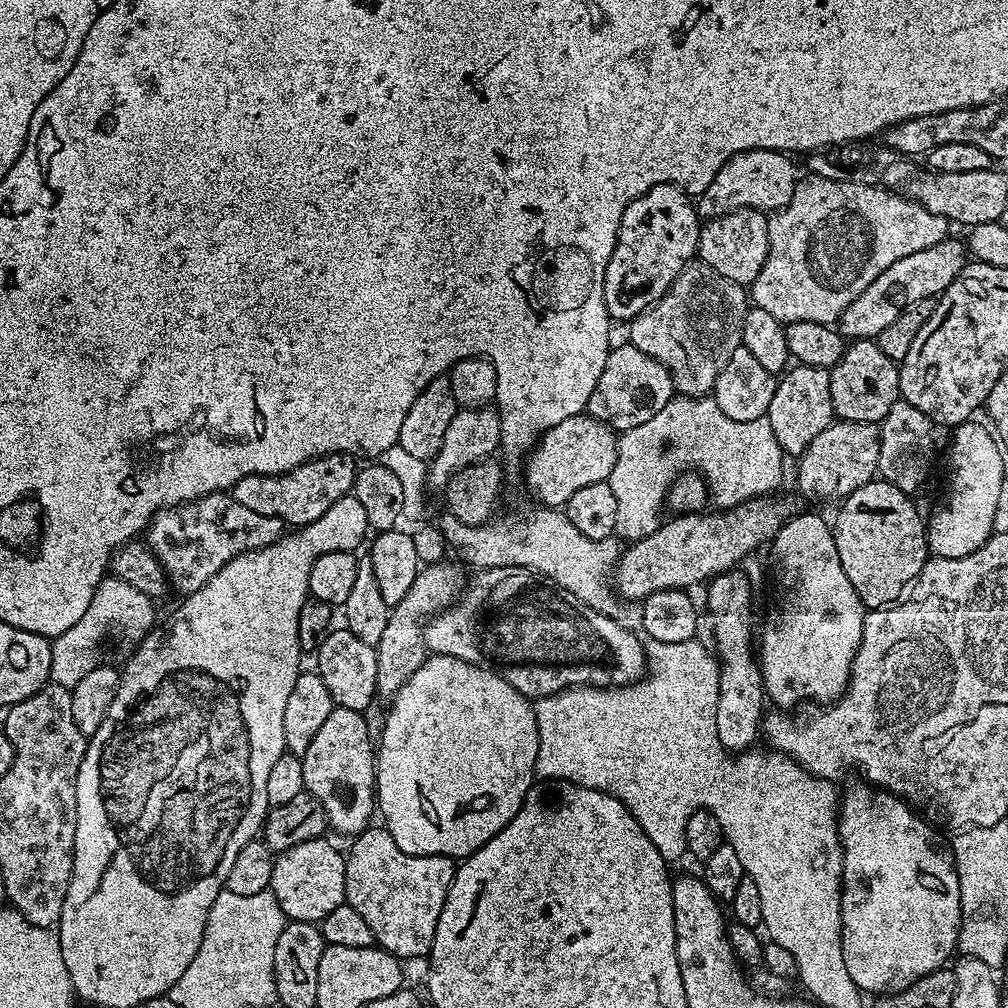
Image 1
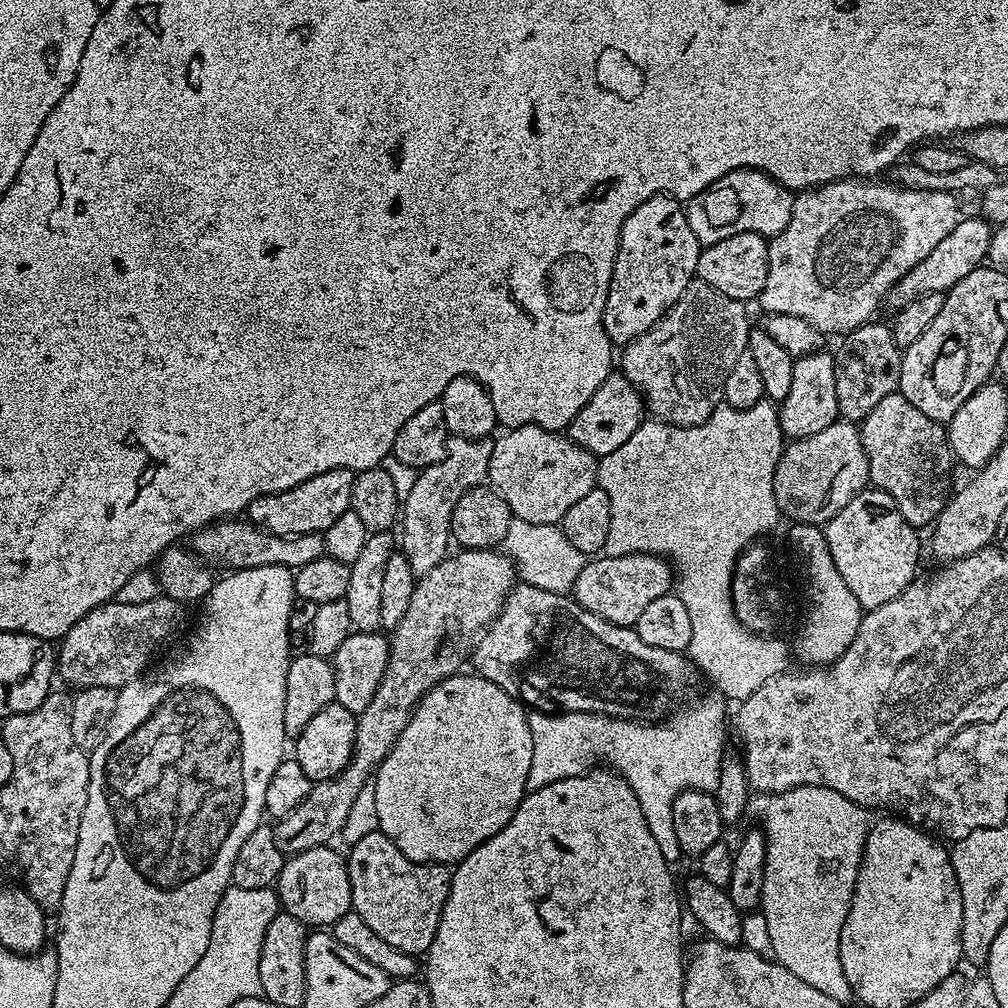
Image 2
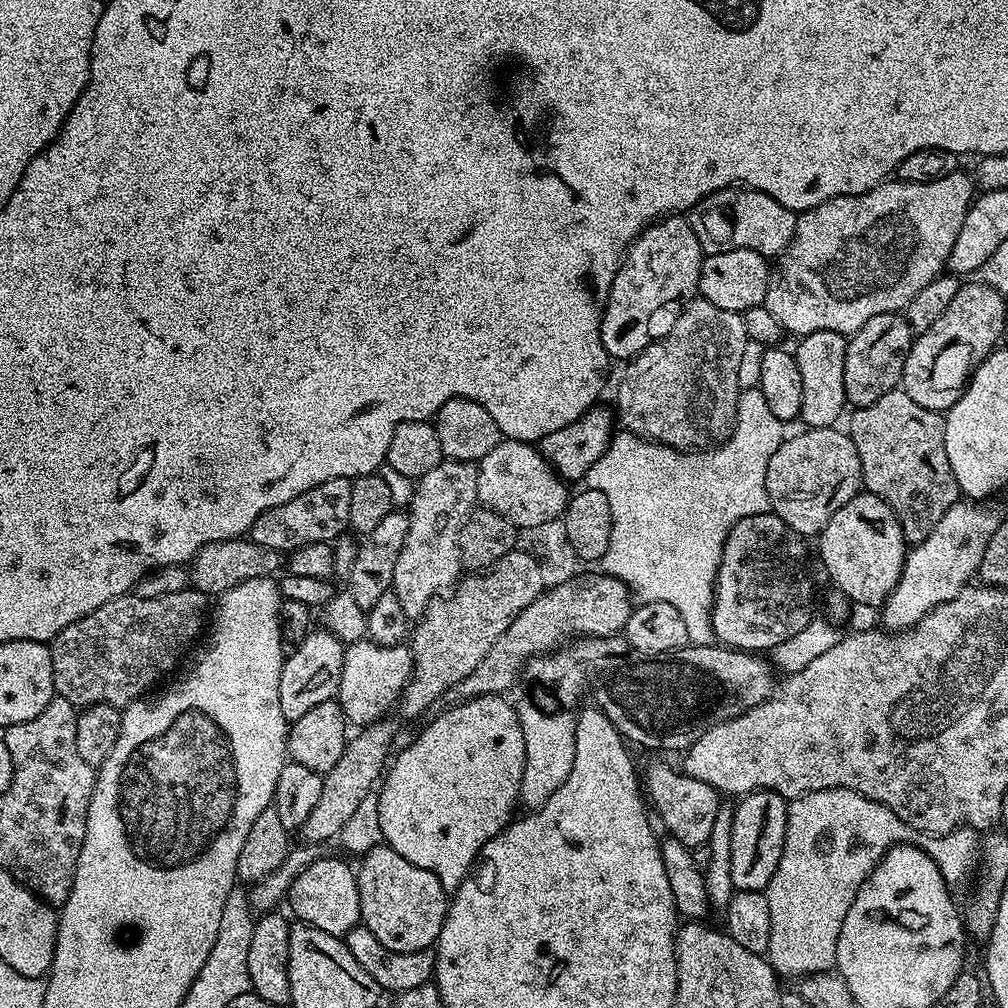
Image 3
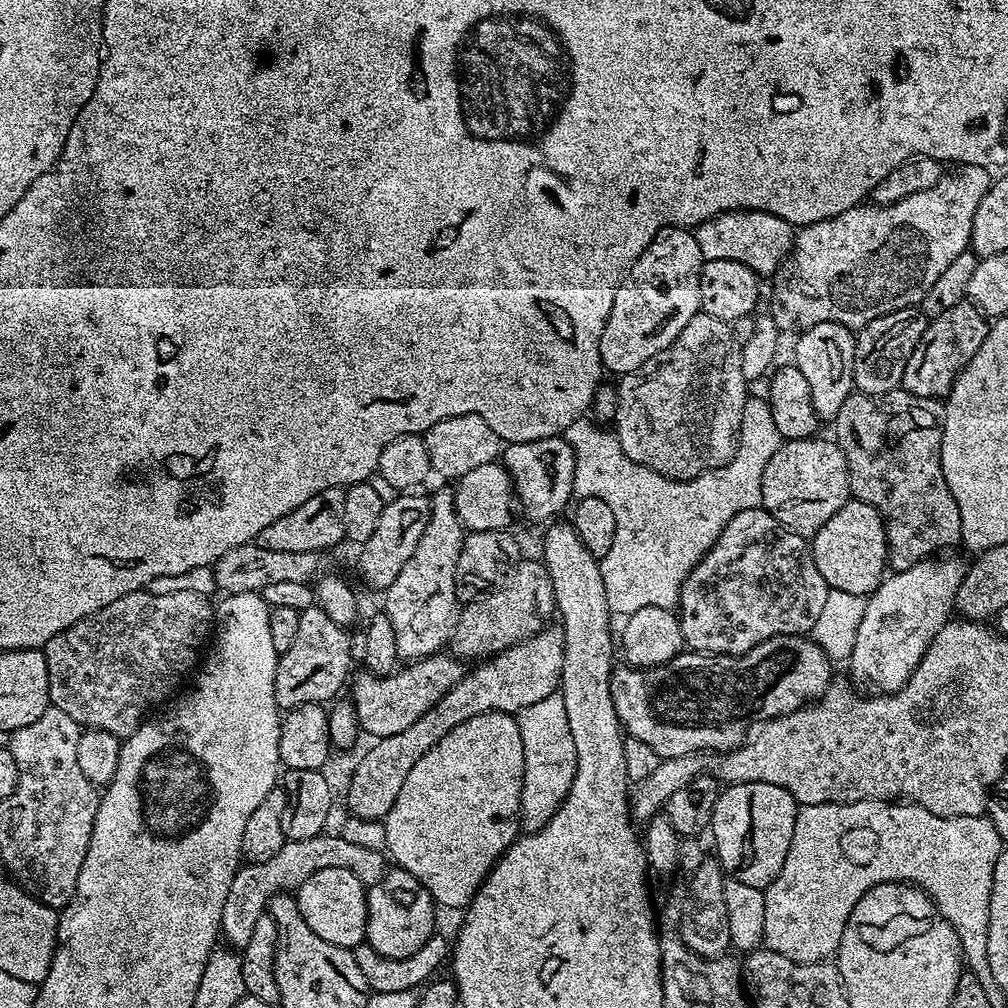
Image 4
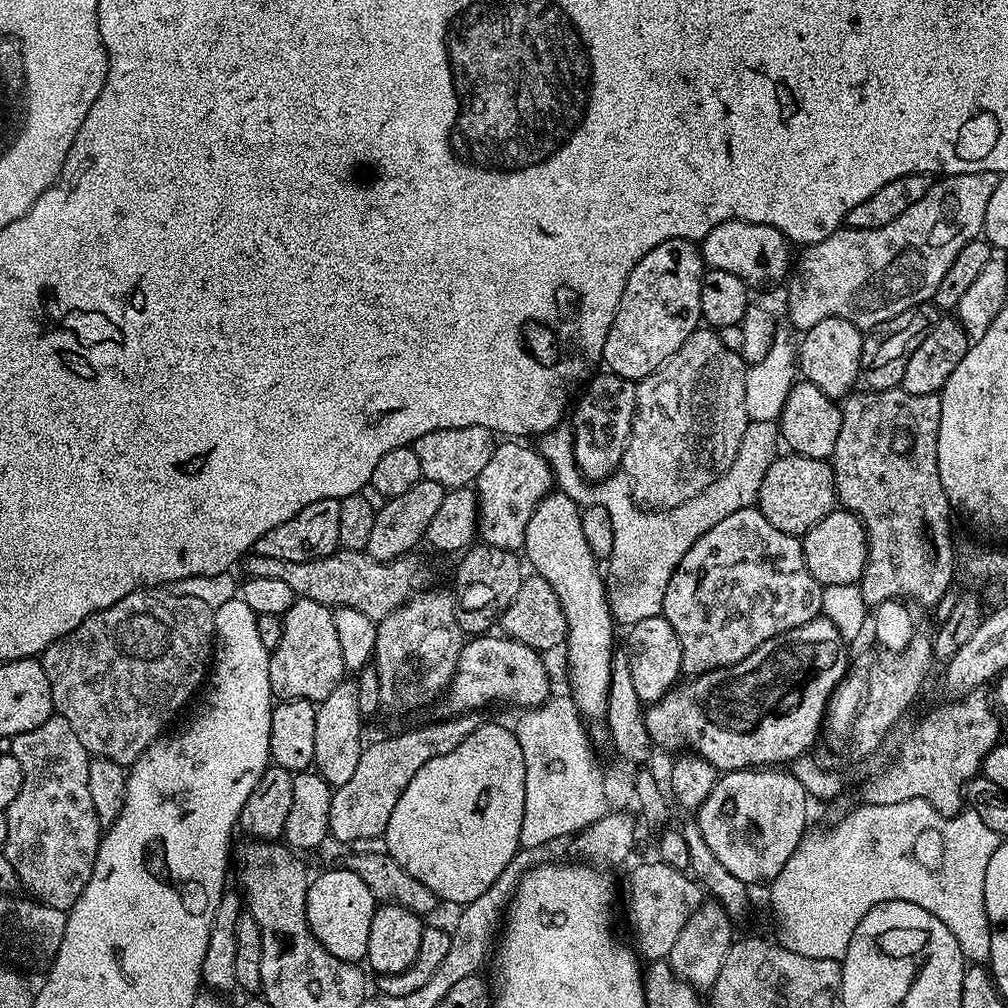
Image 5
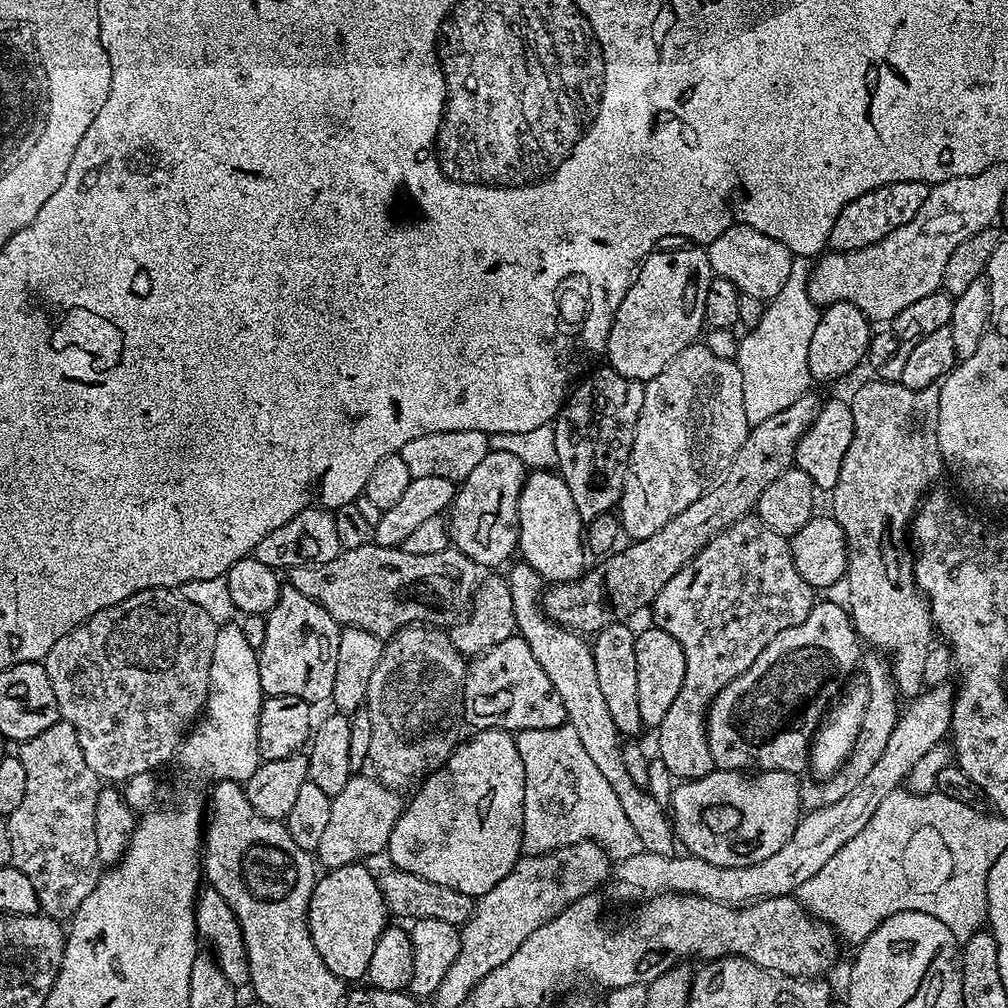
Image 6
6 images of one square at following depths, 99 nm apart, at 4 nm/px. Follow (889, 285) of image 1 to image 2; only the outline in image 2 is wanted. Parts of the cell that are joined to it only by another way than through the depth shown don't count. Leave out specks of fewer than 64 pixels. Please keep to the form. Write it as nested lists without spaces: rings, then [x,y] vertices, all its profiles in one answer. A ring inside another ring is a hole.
[[[979,215],[976,216],[970,217],[969,220],[968,217],[960,219],[958,226],[954,226],[954,230],[950,230],[950,234],[946,234],[946,238],[942,238],[942,242],[938,242],[938,246],[934,246],[934,250],[930,250],[930,254],[926,254],[926,258],[922,258],[922,262],[918,262],[918,266],[914,266],[914,270],[906,273],[888,291],[886,304],[887,307],[890,306],[889,309],[895,310],[906,306],[906,302],[914,302],[914,298],[918,298],[922,294],[948,292],[954,286],[958,286],[958,282],[962,282],[962,278],[966,278],[966,274],[970,274],[970,270],[981,268],[988,260],[994,228],[987,220]]]

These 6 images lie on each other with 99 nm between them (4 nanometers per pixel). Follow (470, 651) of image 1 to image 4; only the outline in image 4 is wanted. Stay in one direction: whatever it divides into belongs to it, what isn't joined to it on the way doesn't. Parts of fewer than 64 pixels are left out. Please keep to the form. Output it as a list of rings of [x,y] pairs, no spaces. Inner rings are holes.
[[[807,635],[775,636],[741,656],[711,656],[709,652],[685,650],[670,662],[653,668],[623,667],[613,667],[610,682],[620,726],[627,735],[638,738],[638,742],[646,742],[661,758],[678,758],[695,752],[731,752],[748,739],[757,722],[785,716],[819,700],[834,680],[833,661]]]

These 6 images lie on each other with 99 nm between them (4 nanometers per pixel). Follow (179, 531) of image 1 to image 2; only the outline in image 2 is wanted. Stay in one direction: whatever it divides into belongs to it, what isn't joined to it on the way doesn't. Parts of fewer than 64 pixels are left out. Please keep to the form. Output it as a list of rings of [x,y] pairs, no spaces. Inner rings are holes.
[[[225,518],[215,524],[207,524],[205,528],[191,533],[191,540],[191,551],[205,562],[221,564],[224,570],[258,566],[286,566],[295,570],[306,566],[306,562],[314,562],[314,558],[325,555],[326,552],[324,537],[319,532],[301,536],[275,536],[264,532],[247,518]]]

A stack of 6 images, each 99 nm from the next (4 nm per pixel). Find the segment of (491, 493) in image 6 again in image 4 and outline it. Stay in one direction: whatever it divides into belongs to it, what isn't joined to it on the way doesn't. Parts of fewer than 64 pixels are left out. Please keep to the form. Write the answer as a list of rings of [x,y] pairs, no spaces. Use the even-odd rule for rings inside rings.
[[[551,436],[521,444],[508,444],[503,449],[502,463],[505,470],[512,476],[514,496],[519,507],[520,504],[524,507],[526,519],[543,525],[559,517],[556,515],[564,507],[567,509],[573,503],[575,461],[574,450],[563,436]]]

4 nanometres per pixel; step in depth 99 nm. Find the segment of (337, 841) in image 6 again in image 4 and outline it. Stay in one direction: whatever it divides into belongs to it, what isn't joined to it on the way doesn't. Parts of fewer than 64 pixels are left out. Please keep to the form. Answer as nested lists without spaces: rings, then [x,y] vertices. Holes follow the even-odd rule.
[[[545,627],[529,640],[510,646],[496,655],[487,657],[476,669],[465,671],[450,691],[443,696],[418,722],[411,724],[407,730],[399,734],[379,737],[376,744],[356,764],[352,772],[352,781],[348,784],[348,808],[360,820],[383,821],[390,806],[394,806],[394,798],[402,790],[402,782],[406,782],[406,774],[454,726],[462,726],[466,718],[474,718],[487,712],[506,712],[518,714],[526,706],[534,706],[534,702],[542,702],[550,694],[548,680],[559,681],[564,665],[564,634],[559,627]]]

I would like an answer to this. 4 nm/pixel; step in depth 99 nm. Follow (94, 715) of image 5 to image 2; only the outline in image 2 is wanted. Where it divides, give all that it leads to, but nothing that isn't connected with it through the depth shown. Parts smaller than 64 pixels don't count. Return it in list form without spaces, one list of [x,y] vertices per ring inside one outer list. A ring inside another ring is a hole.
[[[163,594],[150,598],[150,602],[109,602],[90,610],[90,614],[83,616],[59,641],[56,657],[59,679],[61,676],[66,683],[73,684],[76,690],[90,686],[106,686],[117,690],[125,688],[132,680],[143,676],[153,663],[152,655],[171,638],[172,631],[179,626],[180,612],[182,606],[179,602]]]

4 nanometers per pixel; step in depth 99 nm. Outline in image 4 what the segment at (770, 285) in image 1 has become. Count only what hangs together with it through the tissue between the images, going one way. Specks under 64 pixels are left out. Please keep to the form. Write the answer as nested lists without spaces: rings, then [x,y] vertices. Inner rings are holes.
[[[962,164],[945,171],[930,190],[910,194],[902,198],[902,202],[861,202],[850,210],[842,210],[842,214],[834,214],[834,218],[803,225],[795,233],[788,256],[770,280],[770,313],[781,333],[799,334],[810,326],[818,326],[818,322],[838,322],[859,330],[882,314],[919,305],[942,270],[946,270],[958,254],[969,251],[974,214],[978,214],[978,202],[982,202],[993,179],[993,173],[987,168]]]

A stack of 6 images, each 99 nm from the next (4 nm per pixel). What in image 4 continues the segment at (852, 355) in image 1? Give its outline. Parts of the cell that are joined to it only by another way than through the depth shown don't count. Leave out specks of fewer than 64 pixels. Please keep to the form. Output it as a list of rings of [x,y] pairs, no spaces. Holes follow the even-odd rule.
[[[913,306],[882,314],[859,329],[855,333],[856,349],[852,379],[855,391],[867,396],[881,396],[901,387],[904,383],[906,362],[910,362],[910,354],[914,354],[929,323],[929,317],[925,316],[919,307]]]

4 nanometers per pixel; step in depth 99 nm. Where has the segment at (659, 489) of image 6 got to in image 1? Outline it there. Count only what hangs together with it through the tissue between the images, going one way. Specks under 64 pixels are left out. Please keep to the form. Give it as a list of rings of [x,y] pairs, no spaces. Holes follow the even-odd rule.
[[[699,262],[688,265],[678,274],[678,278],[666,290],[666,294],[658,303],[645,310],[640,316],[635,316],[627,325],[627,343],[633,344],[642,354],[650,354],[672,376],[672,387],[682,396],[706,396],[713,391],[718,378],[730,356],[740,345],[744,335],[742,326],[750,307],[750,296],[745,285],[730,282],[730,278],[722,278],[710,266]]]

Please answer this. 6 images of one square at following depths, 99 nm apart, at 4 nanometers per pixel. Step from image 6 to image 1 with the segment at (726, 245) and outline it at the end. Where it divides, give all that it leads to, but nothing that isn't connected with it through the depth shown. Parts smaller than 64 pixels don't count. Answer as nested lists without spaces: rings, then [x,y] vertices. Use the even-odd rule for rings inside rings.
[[[761,148],[746,150],[742,154],[734,154],[724,163],[722,170],[718,170],[714,182],[710,182],[710,186],[706,186],[706,190],[700,193],[695,201],[697,213],[701,217],[711,218],[733,212],[736,208],[753,208],[765,214],[779,212],[790,202],[790,198],[794,198],[798,173],[796,173],[795,166],[792,165],[792,160],[791,155],[774,150],[762,150]]]

